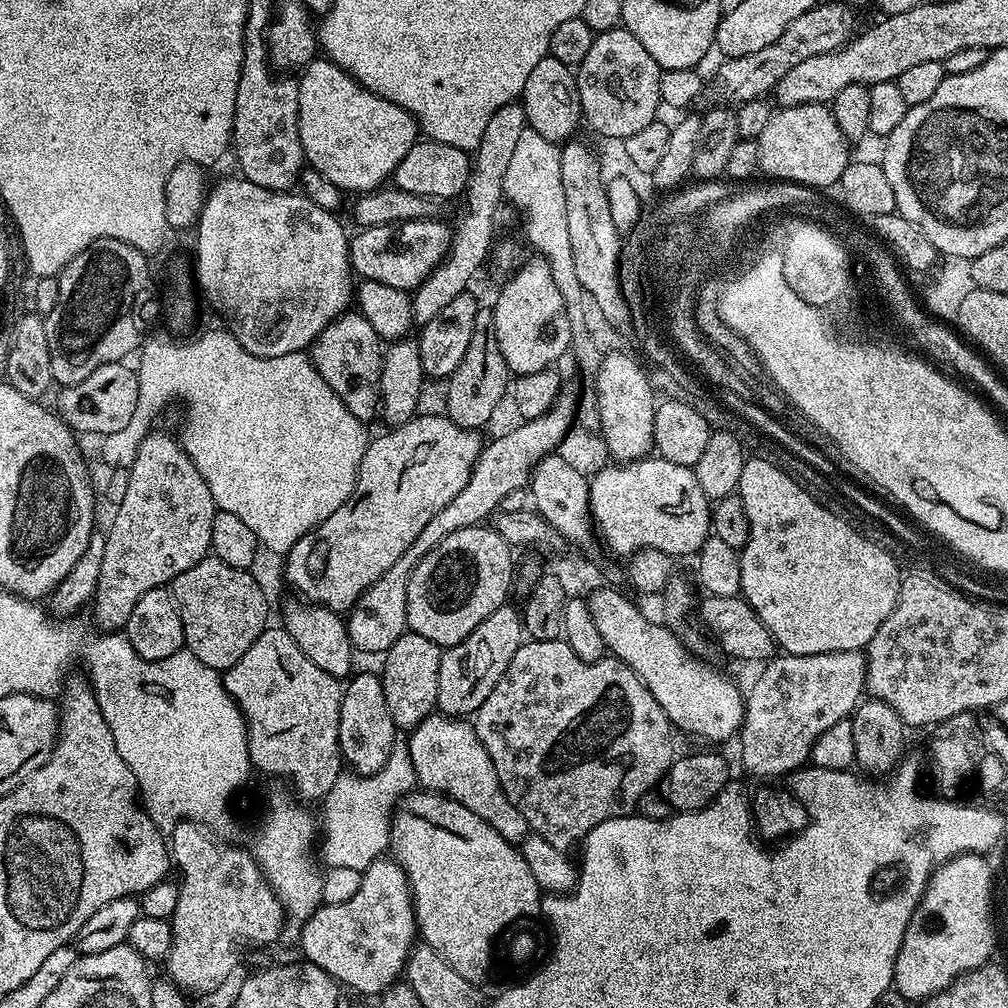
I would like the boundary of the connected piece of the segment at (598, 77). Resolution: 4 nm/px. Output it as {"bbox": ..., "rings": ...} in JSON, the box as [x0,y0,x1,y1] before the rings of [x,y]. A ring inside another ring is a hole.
{"bbox":[574,26,662,142],"rings":[[[621,26],[599,33],[574,72],[583,123],[616,142],[650,126],[657,119],[656,111],[662,108],[658,90],[661,71],[646,46],[628,28]]]}

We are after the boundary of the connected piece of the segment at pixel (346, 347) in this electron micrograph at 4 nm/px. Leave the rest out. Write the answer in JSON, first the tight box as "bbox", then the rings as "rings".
{"bbox":[310,310,383,422],"rings":[[[349,310],[329,322],[312,341],[310,355],[326,386],[330,386],[330,390],[342,398],[346,410],[350,410],[354,418],[368,422],[372,415],[377,415],[383,364],[382,341],[374,326],[370,326],[359,311]]]}

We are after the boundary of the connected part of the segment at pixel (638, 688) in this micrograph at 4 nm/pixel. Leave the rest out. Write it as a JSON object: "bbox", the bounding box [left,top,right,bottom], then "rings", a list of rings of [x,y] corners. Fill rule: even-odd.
{"bbox":[474,638,674,852],"rings":[[[562,638],[559,640],[529,639],[520,645],[514,658],[510,658],[510,666],[506,666],[506,674],[502,674],[494,690],[490,690],[490,698],[486,698],[486,702],[482,702],[482,706],[474,713],[474,727],[478,734],[478,742],[486,746],[486,754],[490,754],[494,762],[494,770],[498,774],[498,782],[502,790],[510,798],[510,802],[514,802],[518,810],[522,810],[522,818],[526,818],[529,829],[546,838],[546,842],[550,842],[551,845],[558,846],[558,850],[563,852],[572,850],[575,844],[577,847],[584,837],[590,834],[590,830],[594,830],[594,826],[612,820],[616,816],[633,815],[639,809],[636,807],[639,806],[640,799],[652,787],[653,791],[663,781],[664,774],[674,759],[674,753],[672,753],[674,725],[668,721],[662,706],[658,706],[654,694],[650,694],[648,687],[636,677],[636,672],[611,654],[605,654],[601,660],[594,662],[582,662],[578,654],[574,654],[574,650],[570,650],[570,646]]]}

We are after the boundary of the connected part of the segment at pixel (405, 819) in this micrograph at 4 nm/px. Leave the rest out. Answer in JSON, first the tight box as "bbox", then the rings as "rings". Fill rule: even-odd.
{"bbox":[390,790,542,982],"rings":[[[413,790],[409,792],[400,801],[396,811],[392,814],[390,852],[396,863],[400,865],[400,869],[406,874],[408,884],[412,887],[412,905],[416,911],[416,927],[419,939],[423,943],[429,944],[450,967],[458,970],[458,974],[462,974],[462,978],[467,980],[476,982],[479,981],[479,976],[487,974],[488,951],[491,948],[493,951],[494,941],[499,937],[500,931],[507,924],[512,924],[515,920],[535,917],[541,911],[542,890],[538,886],[538,882],[534,882],[534,874],[530,874],[530,866],[526,866],[519,847],[509,842],[506,838],[502,838],[502,834],[498,834],[498,830],[494,830],[494,826],[482,822],[482,818],[478,818],[478,814],[474,814],[474,810],[454,802],[449,796],[442,796],[438,792],[429,792],[427,790]]]}

